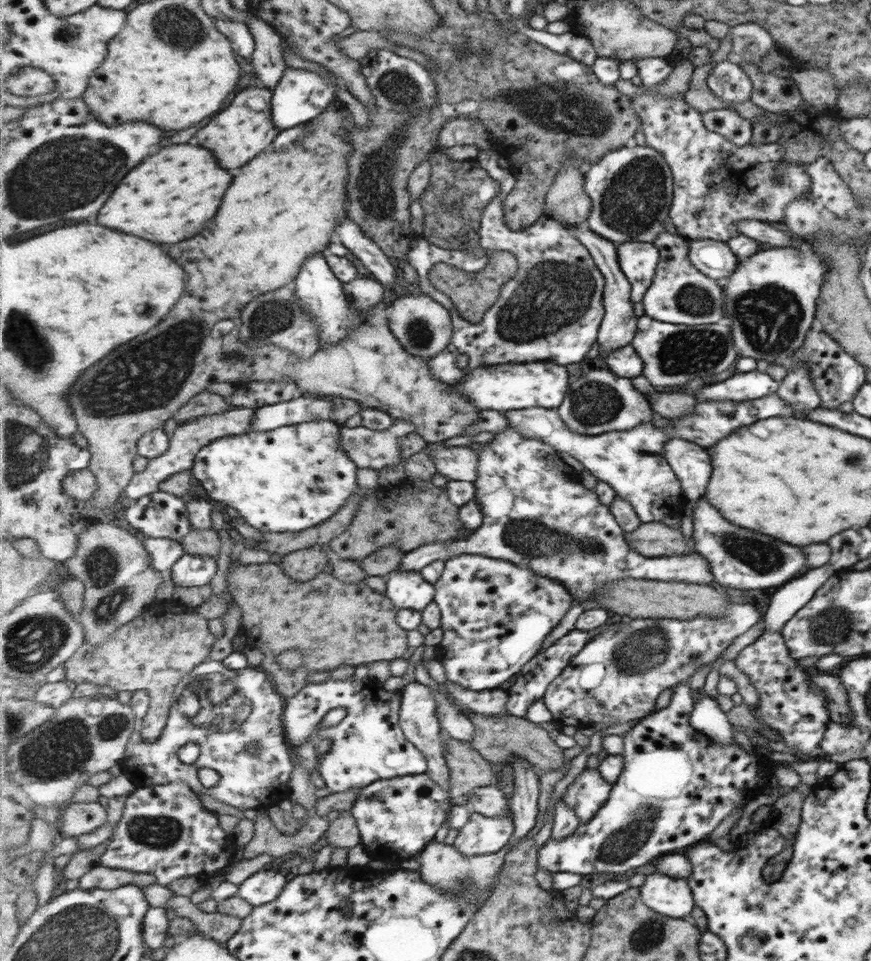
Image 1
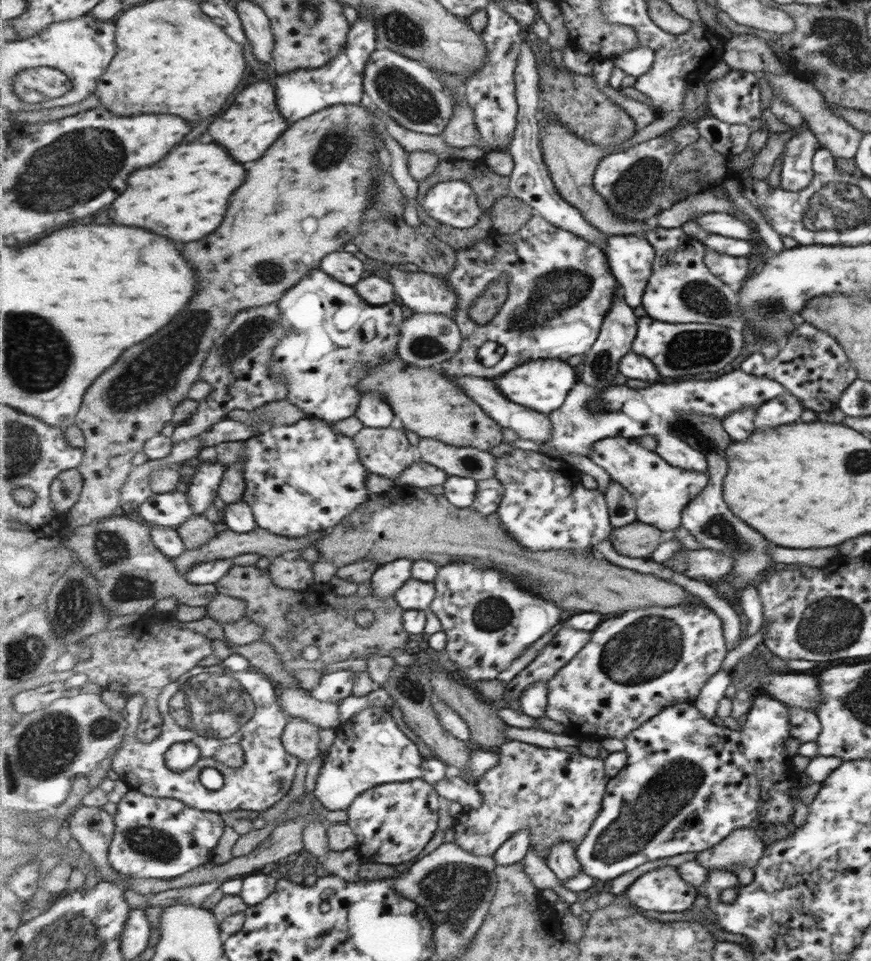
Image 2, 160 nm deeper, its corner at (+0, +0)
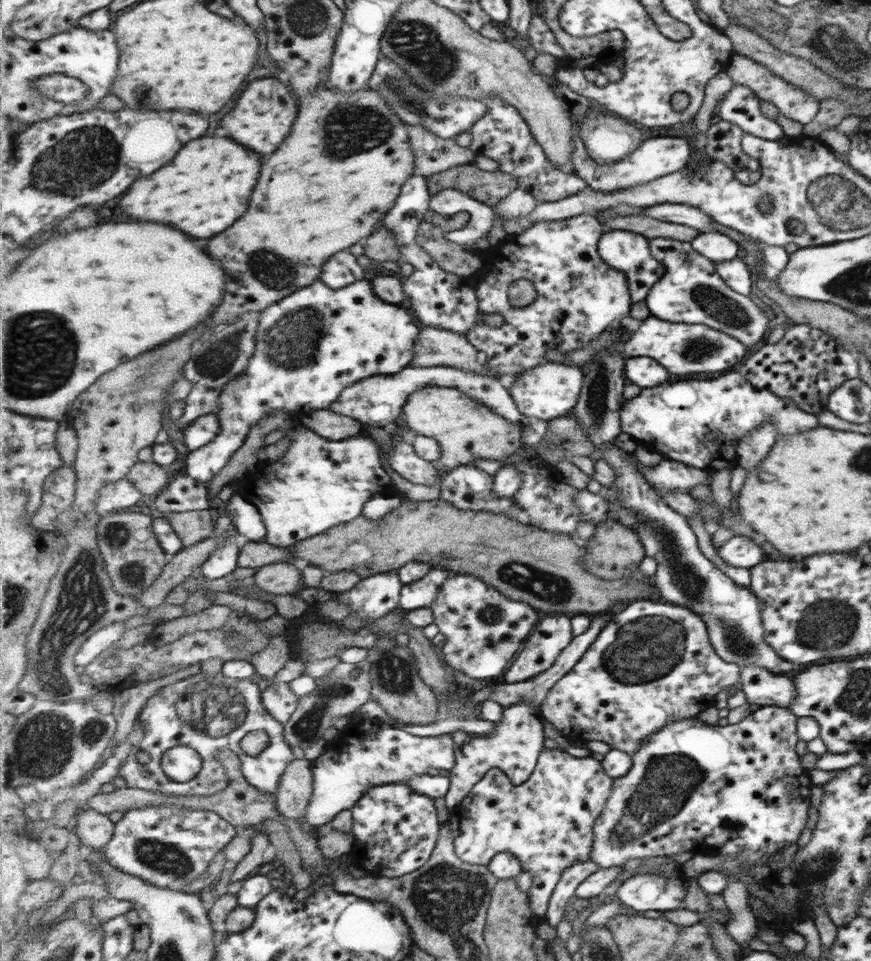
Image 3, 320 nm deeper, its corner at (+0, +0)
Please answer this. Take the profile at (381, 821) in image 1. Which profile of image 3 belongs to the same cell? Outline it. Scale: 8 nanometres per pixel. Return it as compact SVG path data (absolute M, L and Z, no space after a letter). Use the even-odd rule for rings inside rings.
M393 783L369 789L352 808L352 833L356 842L357 865L370 877L400 878L419 870L432 857L440 841L439 812L435 799L419 794L406 783Z

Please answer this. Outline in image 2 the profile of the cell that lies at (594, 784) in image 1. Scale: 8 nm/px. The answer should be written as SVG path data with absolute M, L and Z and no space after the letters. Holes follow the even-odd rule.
M517 740L501 745L499 753L500 763L476 782L483 795L483 804L478 809L464 809L455 819L454 840L471 854L494 856L515 833L528 828L533 834L530 848L534 848L545 860L560 838L579 846L600 816L604 798L608 794L608 782L611 778L607 774L605 760L590 758L581 753L563 752L560 749L541 748Z

